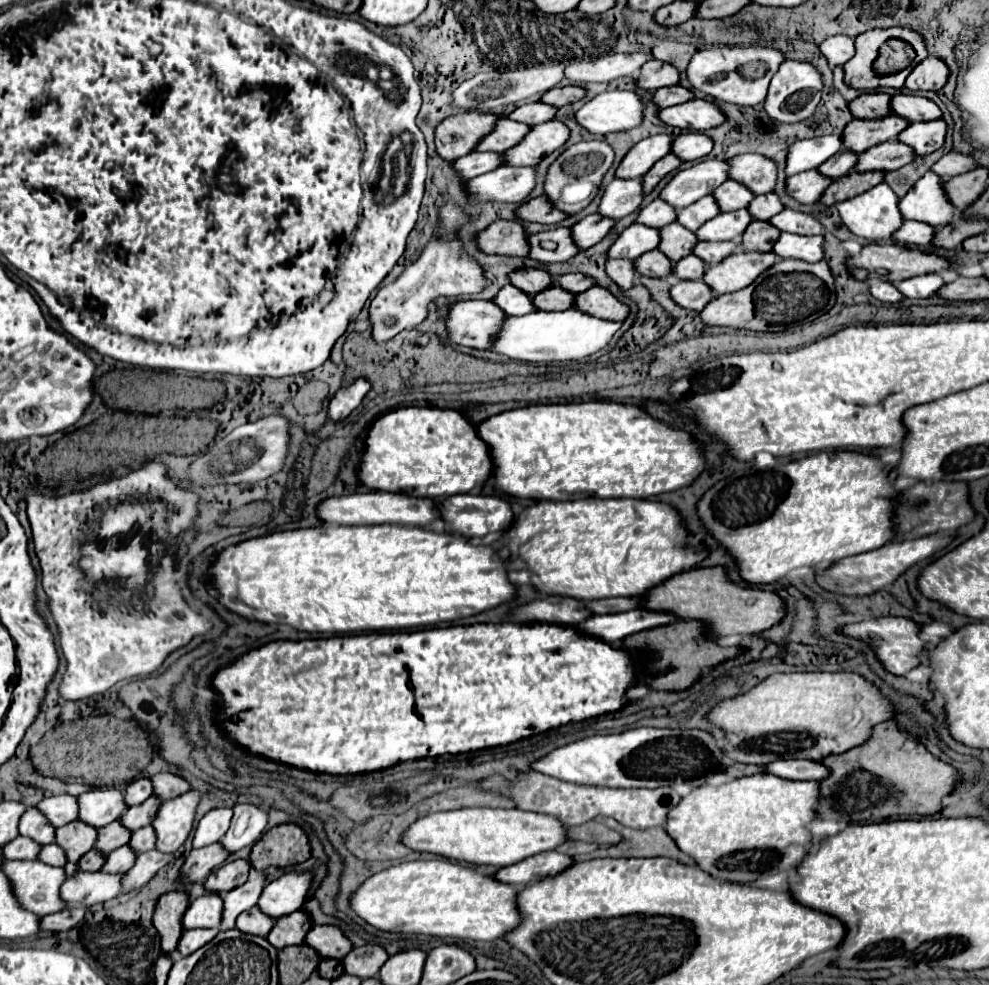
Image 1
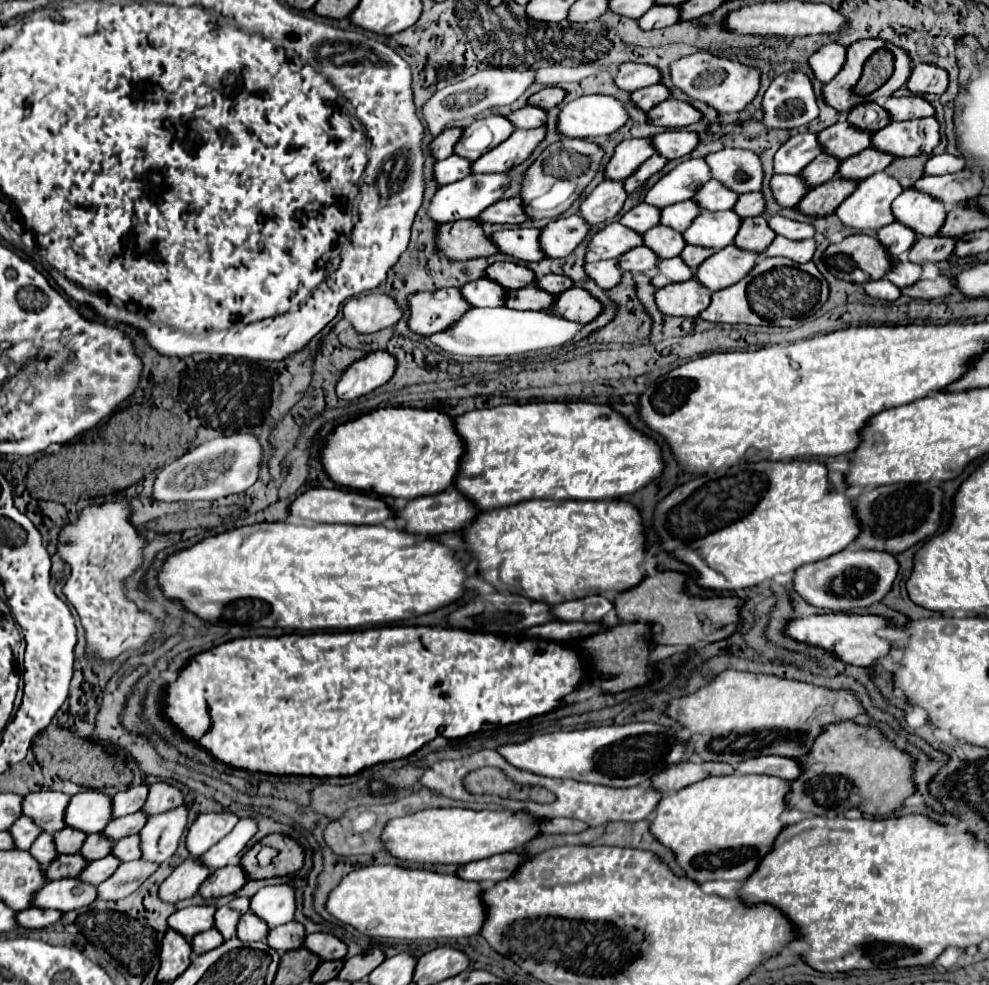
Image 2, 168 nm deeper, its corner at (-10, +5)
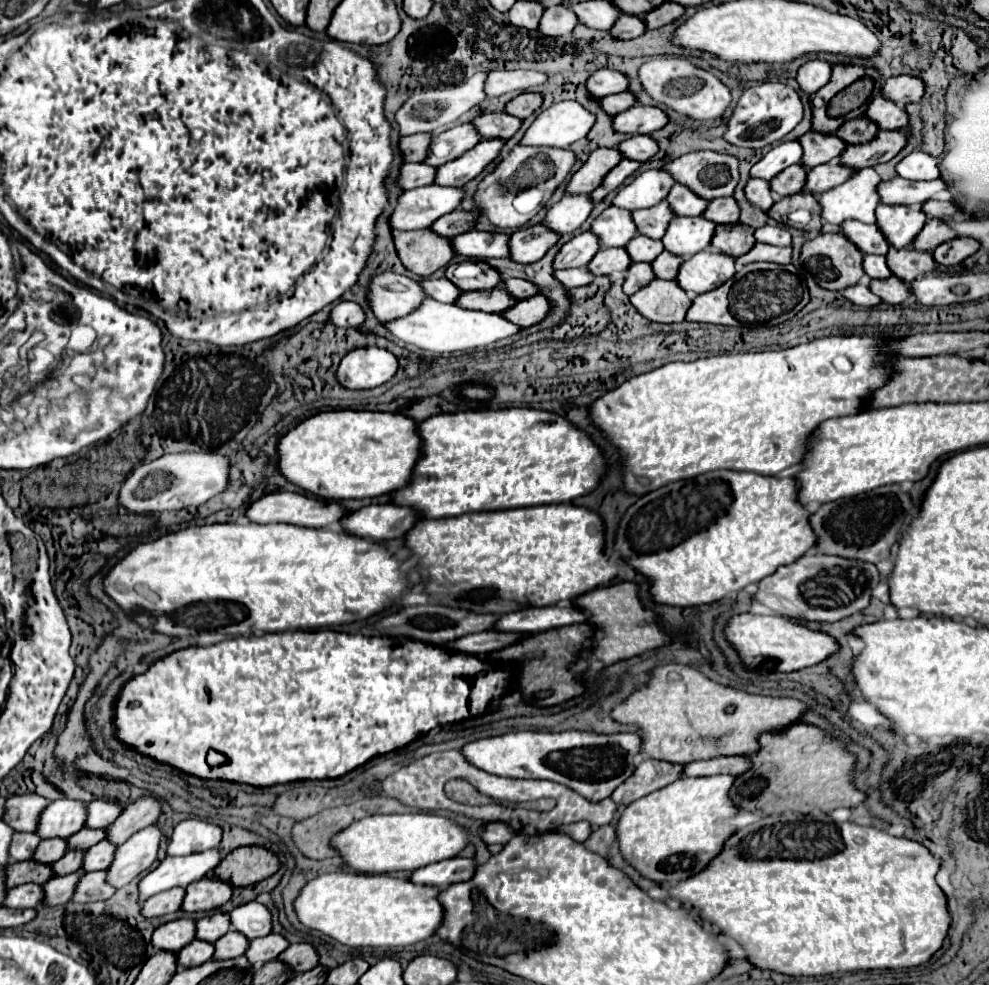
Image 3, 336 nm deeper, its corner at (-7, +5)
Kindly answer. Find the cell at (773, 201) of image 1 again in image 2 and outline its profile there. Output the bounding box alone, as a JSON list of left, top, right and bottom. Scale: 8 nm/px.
[733,192,765,218]

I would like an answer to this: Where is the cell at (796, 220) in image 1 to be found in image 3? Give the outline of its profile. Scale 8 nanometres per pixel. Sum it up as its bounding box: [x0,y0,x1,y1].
[754,224,792,246]

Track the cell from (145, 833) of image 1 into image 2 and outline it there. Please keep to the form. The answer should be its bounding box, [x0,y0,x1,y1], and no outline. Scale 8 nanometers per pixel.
[111,834,139,862]

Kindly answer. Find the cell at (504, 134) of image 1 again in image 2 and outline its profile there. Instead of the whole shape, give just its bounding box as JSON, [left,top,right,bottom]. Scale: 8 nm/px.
[453,116,513,160]

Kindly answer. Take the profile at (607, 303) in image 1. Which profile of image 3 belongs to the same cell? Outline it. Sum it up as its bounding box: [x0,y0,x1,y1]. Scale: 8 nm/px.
[504,296,552,326]

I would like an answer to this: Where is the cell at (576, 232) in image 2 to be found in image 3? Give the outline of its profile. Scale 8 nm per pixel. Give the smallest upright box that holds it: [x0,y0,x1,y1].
[510,224,560,264]

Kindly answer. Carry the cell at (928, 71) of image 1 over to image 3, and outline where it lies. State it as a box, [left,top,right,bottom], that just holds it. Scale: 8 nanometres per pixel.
[882,76,924,104]

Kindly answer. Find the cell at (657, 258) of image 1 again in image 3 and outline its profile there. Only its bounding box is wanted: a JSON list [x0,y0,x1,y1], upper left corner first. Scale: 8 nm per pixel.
[588,248,632,276]

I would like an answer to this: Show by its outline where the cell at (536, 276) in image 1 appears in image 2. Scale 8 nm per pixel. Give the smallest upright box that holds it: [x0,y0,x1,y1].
[485,262,535,290]

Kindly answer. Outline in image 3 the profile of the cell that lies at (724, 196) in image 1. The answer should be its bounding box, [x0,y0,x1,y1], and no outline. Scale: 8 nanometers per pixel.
[666,184,710,216]

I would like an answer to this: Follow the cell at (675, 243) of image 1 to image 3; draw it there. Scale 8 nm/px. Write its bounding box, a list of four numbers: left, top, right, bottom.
[626,234,664,262]

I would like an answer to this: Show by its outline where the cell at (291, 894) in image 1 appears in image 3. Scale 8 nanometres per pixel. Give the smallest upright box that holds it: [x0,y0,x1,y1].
[230,902,272,940]

